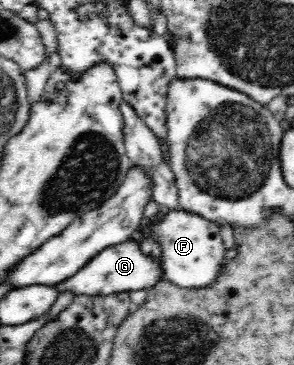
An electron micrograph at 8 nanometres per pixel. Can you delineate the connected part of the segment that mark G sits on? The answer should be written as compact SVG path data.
M137 236L127 242L98 252L95 258L81 269L79 273L60 283L56 288L60 292L71 290L76 296L81 296L81 294L107 296L117 292L127 291L129 293L135 290L153 289L162 281L165 281L165 279L161 258L154 258L143 252L140 246L140 238Z

